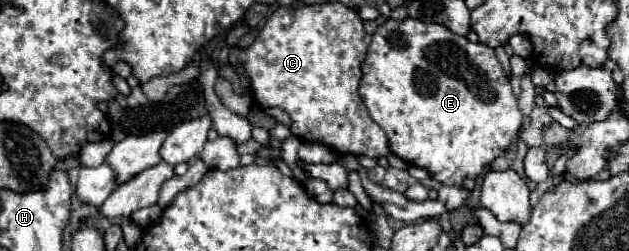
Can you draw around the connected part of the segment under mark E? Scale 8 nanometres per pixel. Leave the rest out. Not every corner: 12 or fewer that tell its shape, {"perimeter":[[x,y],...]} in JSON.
{"perimeter":[[389,19],[359,95],[393,155],[463,187],[523,121],[495,51]]}

